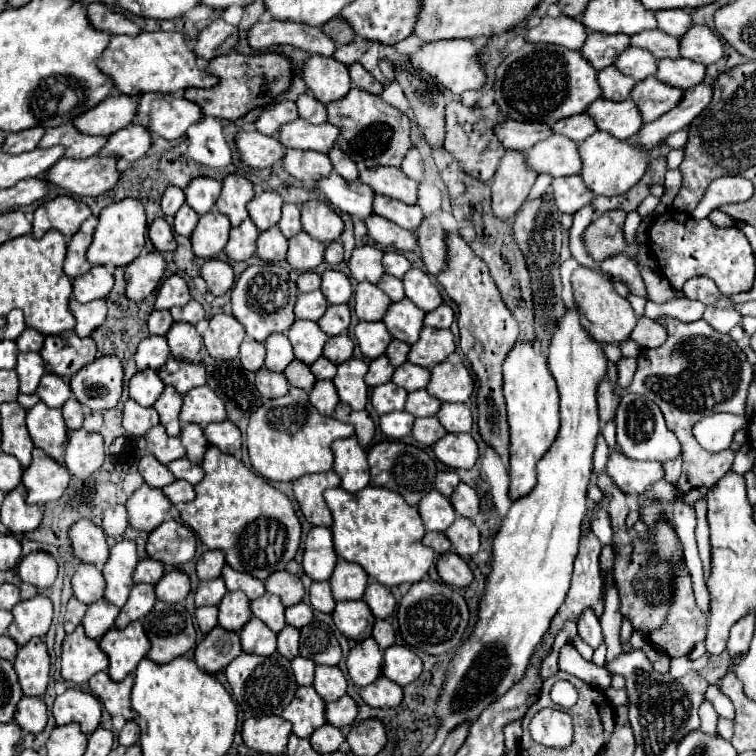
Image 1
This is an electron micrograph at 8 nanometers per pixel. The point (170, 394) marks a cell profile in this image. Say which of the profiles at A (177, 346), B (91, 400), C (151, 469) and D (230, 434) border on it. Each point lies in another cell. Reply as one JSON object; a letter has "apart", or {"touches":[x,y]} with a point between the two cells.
{"A":"apart","B":"apart","C":"apart","D":"apart"}

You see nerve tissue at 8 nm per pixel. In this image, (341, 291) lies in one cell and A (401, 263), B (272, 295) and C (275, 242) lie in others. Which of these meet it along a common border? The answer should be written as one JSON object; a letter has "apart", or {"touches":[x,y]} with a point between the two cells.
{"A":"apart","B":"apart","C":"apart"}

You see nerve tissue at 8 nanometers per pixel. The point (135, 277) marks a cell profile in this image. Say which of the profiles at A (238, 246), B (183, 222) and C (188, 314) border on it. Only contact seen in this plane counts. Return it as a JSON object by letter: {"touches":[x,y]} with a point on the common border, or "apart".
{"A":"apart","B":"apart","C":"apart"}

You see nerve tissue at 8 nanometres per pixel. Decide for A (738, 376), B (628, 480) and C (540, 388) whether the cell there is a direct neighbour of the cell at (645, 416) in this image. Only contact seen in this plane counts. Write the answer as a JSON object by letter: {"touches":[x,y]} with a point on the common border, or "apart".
{"A":{"touches":[662,414]},"B":{"touches":[637,460]},"C":"apart"}

